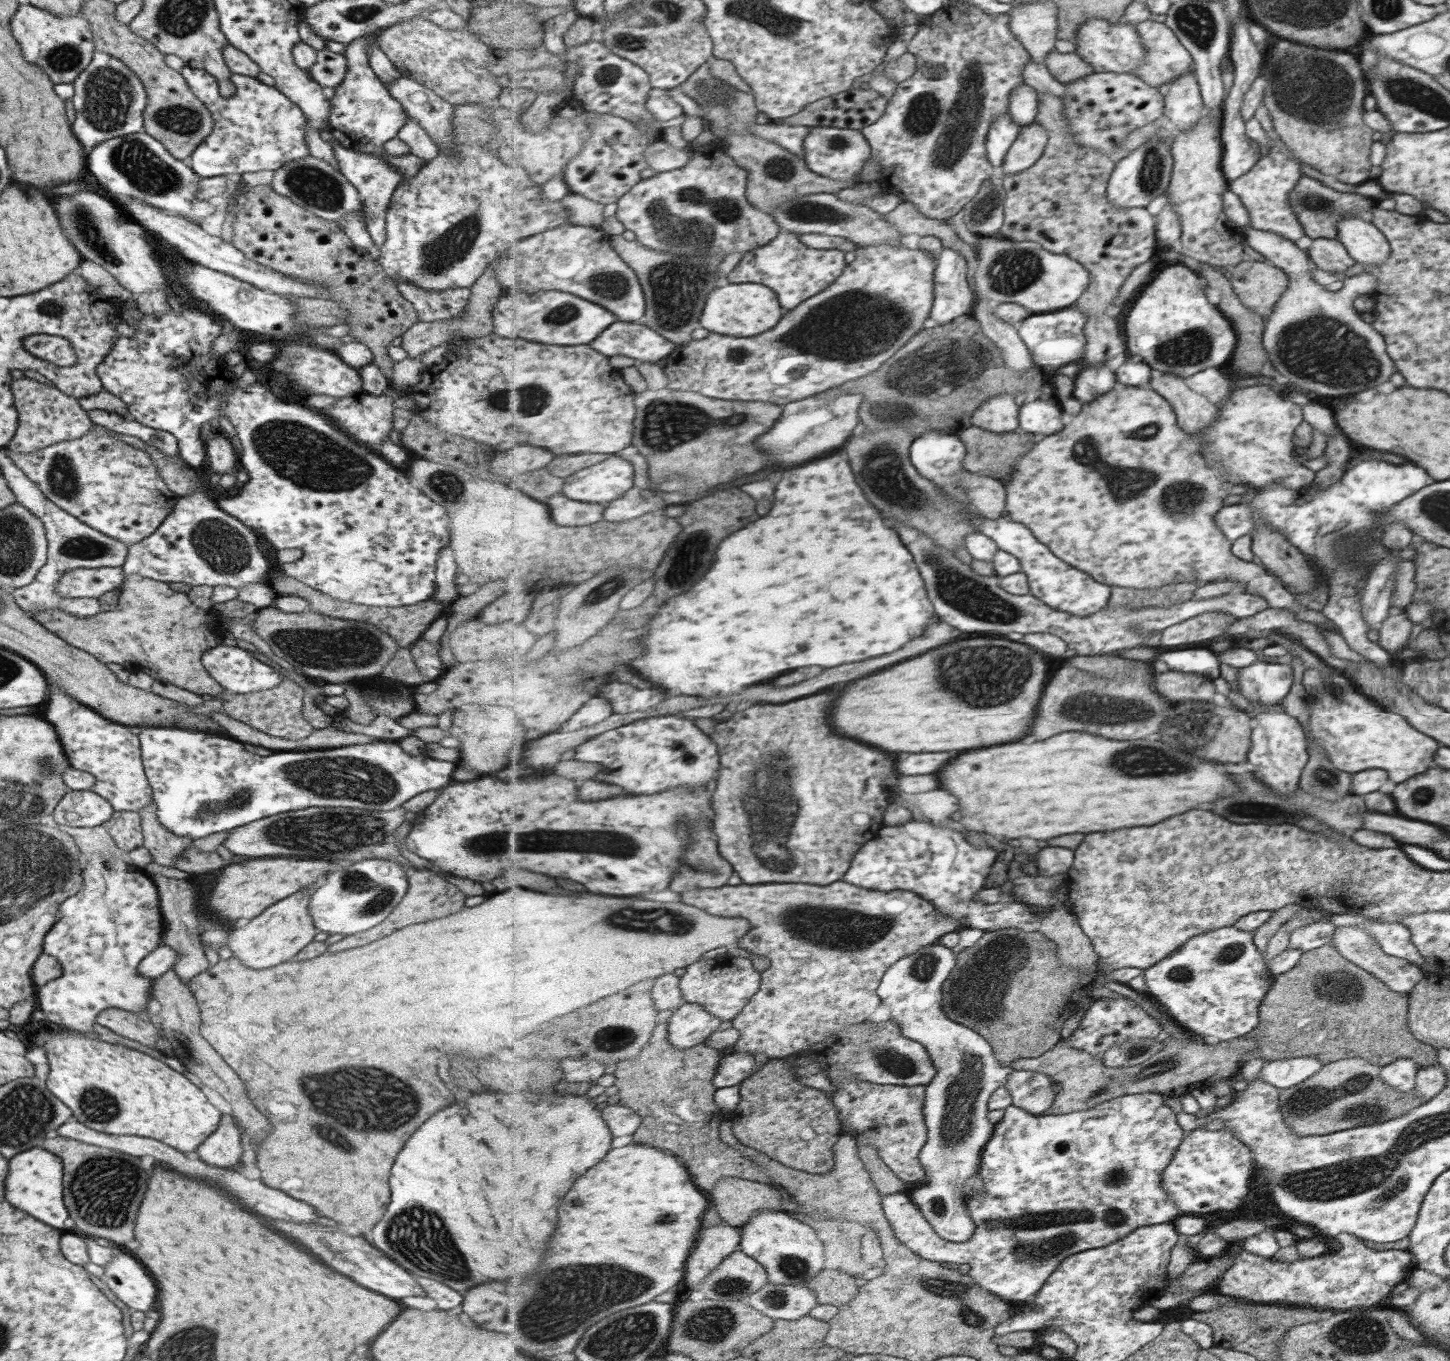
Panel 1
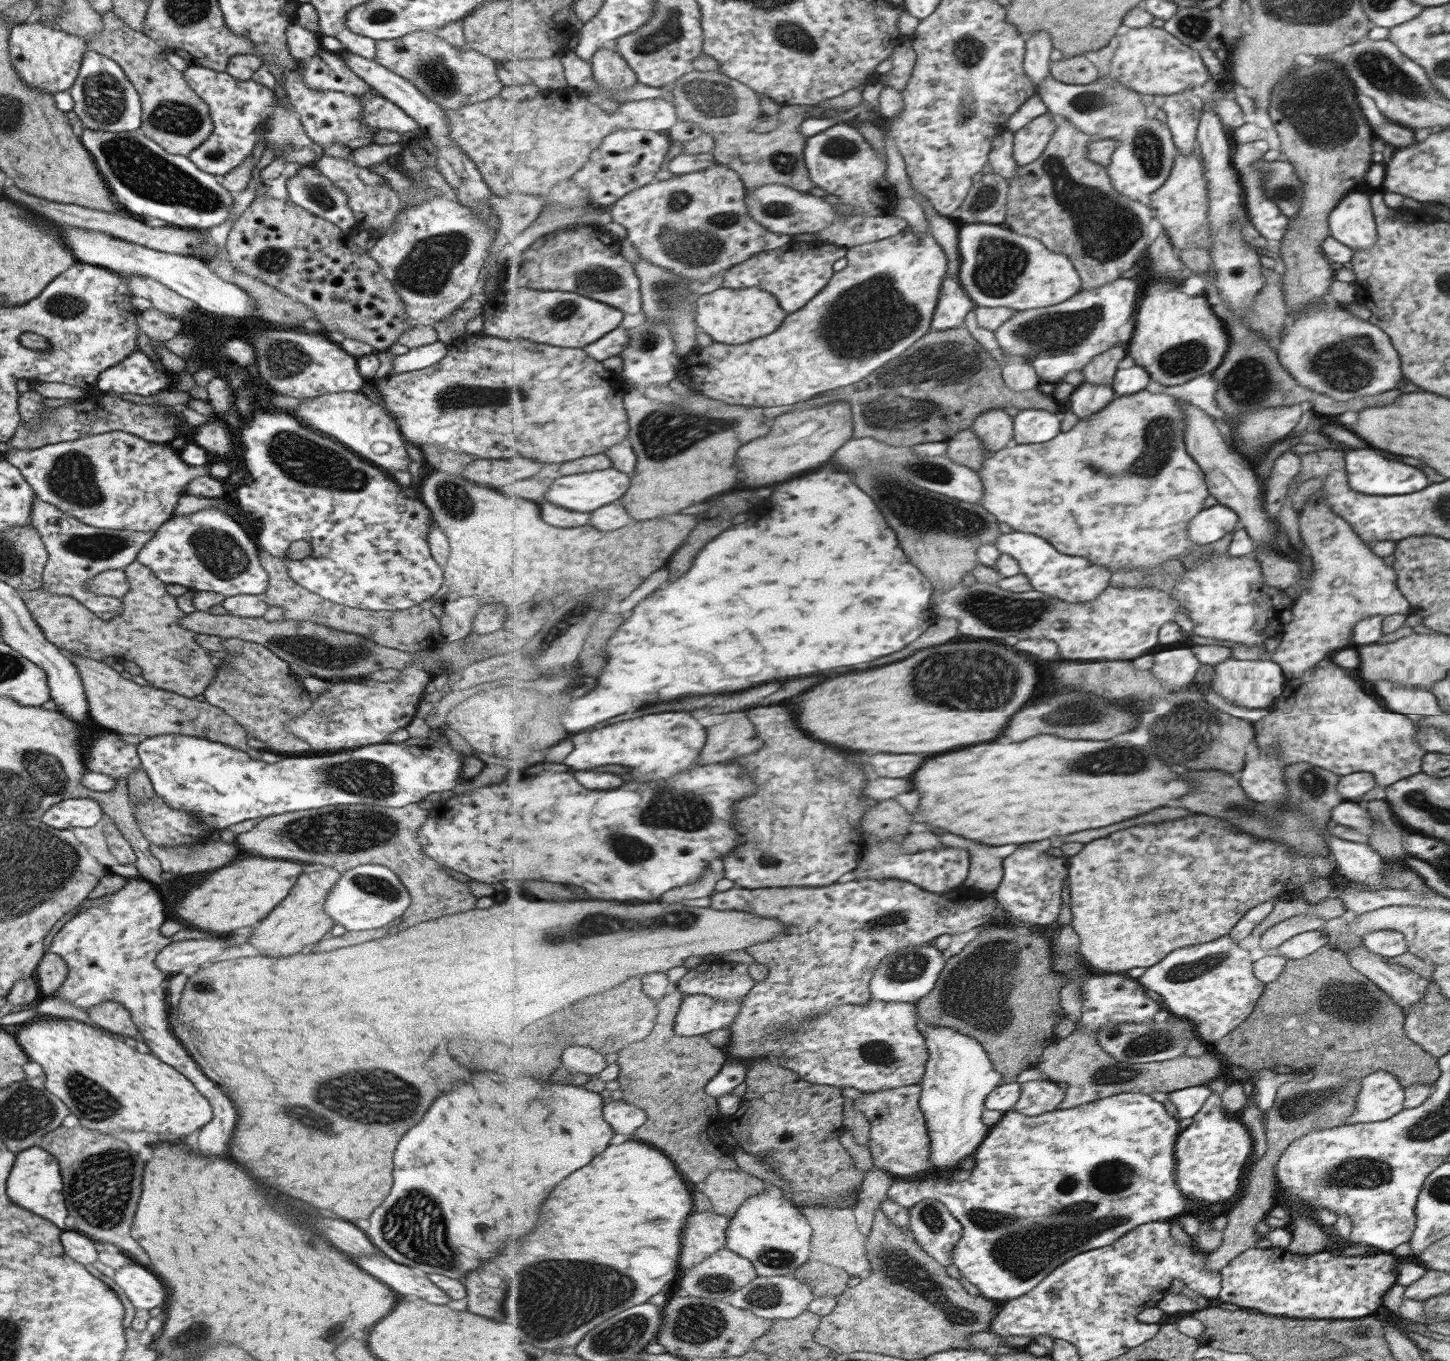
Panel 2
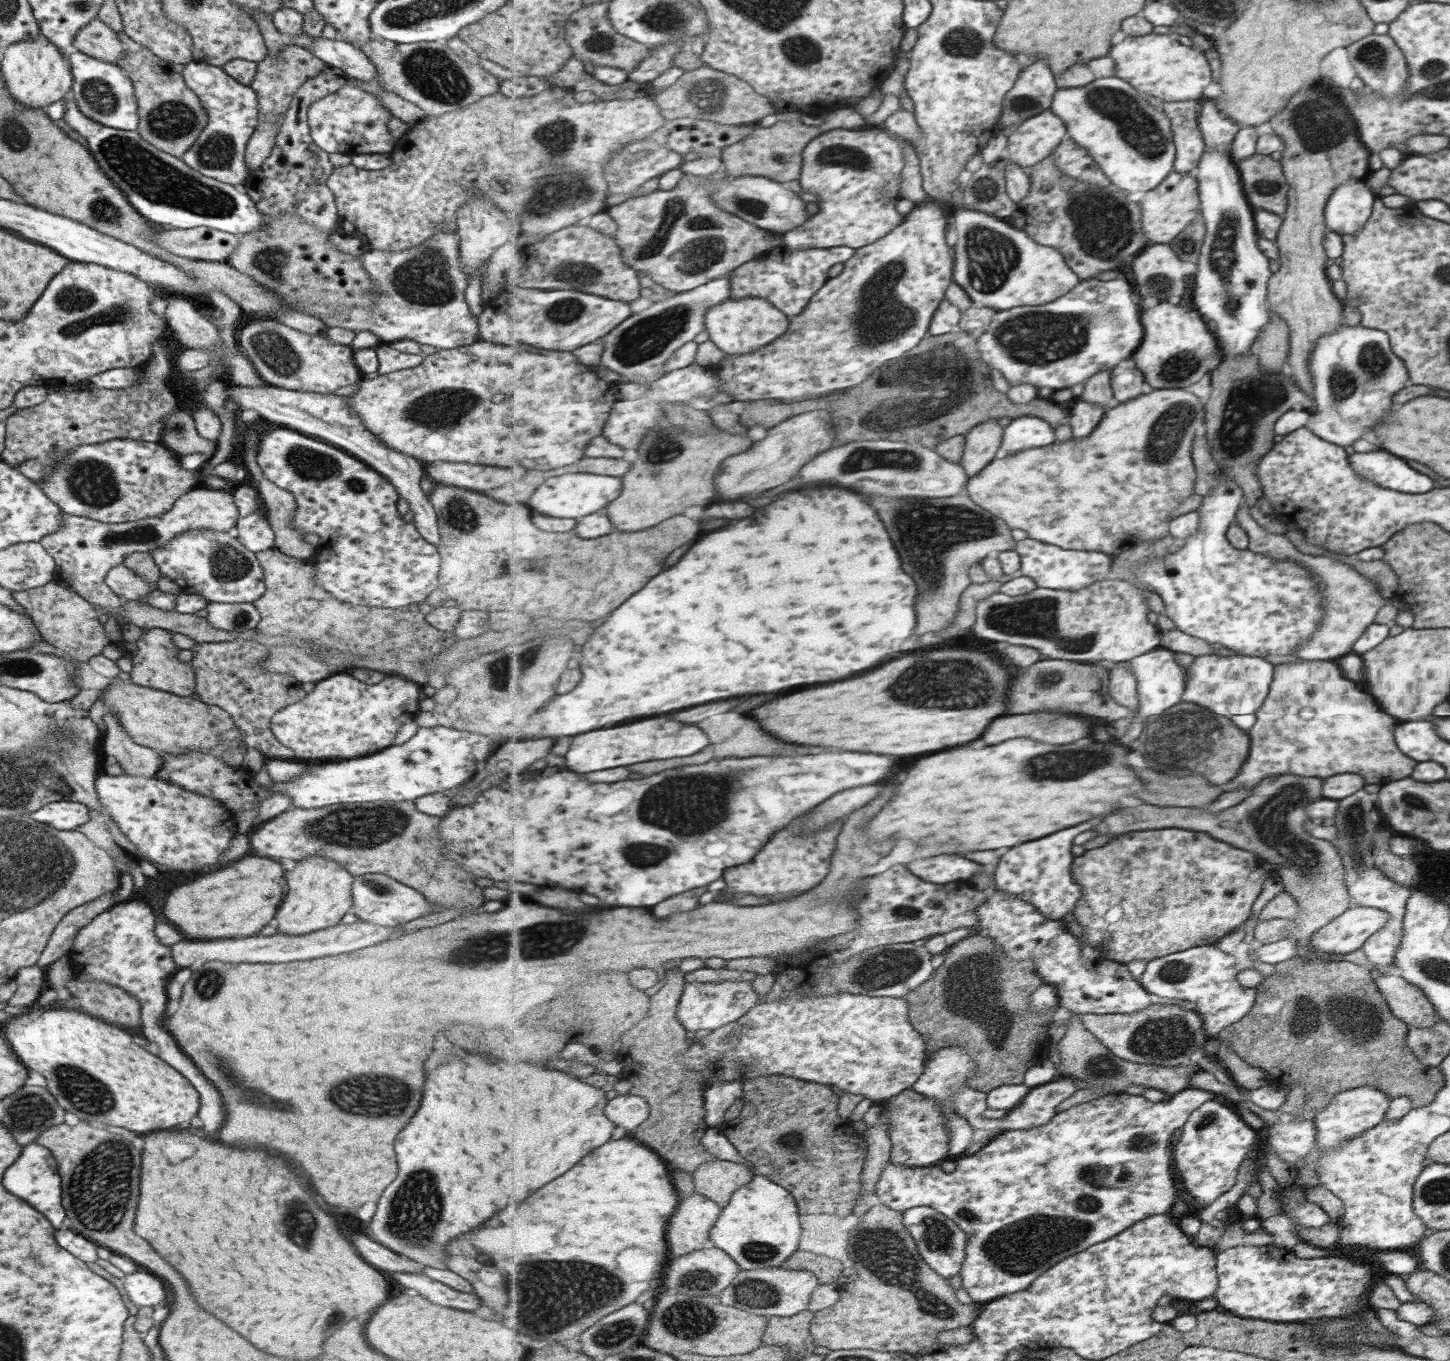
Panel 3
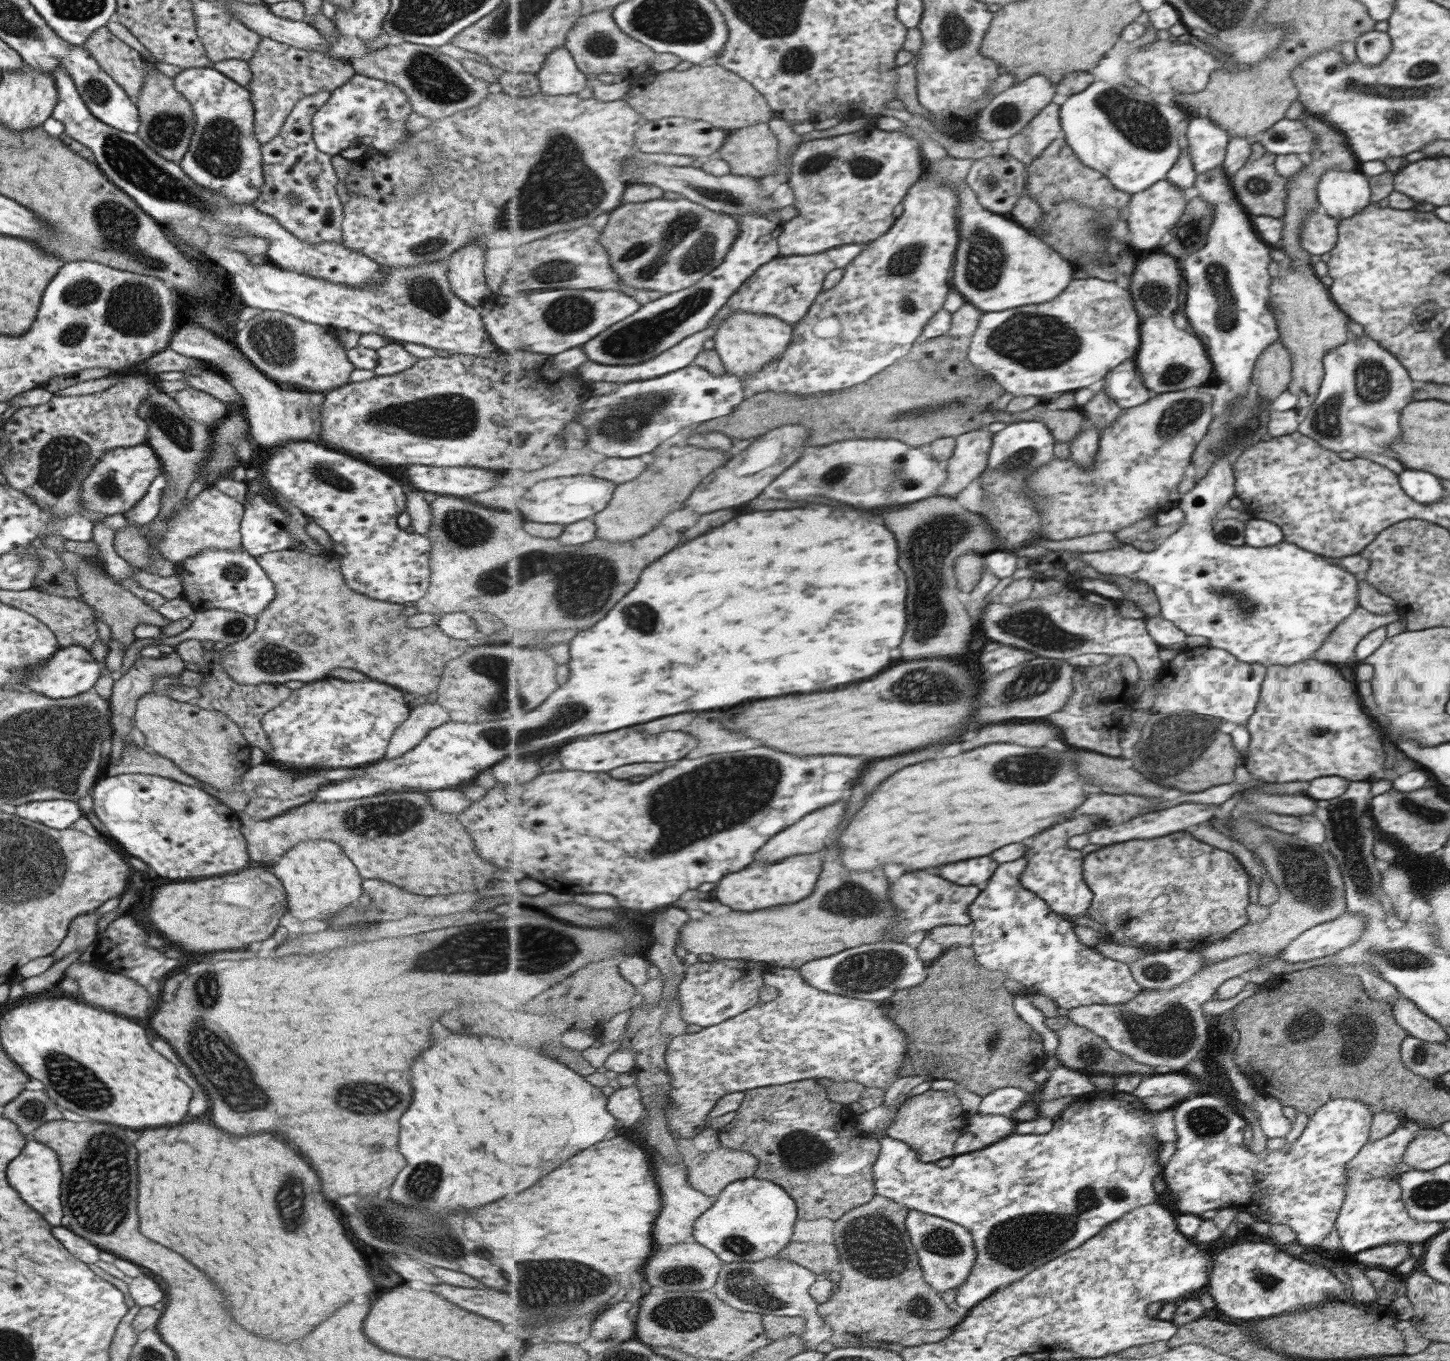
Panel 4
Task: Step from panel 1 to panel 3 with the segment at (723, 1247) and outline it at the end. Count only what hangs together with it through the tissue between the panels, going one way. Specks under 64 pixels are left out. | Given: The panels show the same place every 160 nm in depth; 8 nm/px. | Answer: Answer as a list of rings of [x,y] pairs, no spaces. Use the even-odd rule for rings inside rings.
[[[680,1191],[680,1204],[673,1226],[669,1226],[670,1252],[683,1256],[712,1245],[712,1229],[724,1207],[697,1193],[686,1196]]]

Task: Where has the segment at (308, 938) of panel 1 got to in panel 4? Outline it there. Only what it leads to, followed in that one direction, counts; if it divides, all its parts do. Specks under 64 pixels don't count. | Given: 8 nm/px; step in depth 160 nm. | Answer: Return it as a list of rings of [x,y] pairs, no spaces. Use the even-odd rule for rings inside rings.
[[[306,840],[292,846],[285,855],[276,858],[273,874],[284,888],[286,908],[293,919],[327,921],[342,908],[352,904],[362,892],[362,879],[351,860],[330,840]]]

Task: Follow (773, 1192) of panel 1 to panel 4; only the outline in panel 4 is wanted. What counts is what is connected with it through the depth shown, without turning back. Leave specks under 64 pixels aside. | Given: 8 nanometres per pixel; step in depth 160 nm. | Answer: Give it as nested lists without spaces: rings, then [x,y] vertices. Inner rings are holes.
[[[719,1147],[714,1151],[707,1153],[701,1152],[694,1158],[688,1158],[687,1170],[688,1181],[697,1190],[708,1194],[709,1196],[719,1196],[727,1186],[739,1180],[751,1178],[757,1172],[760,1162],[757,1156],[749,1152]]]

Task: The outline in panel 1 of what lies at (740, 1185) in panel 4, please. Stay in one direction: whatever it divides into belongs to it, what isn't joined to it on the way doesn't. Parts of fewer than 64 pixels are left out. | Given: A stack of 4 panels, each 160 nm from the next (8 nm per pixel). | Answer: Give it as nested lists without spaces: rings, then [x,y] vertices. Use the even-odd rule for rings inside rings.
[[[760,1210],[741,1227],[741,1248],[745,1254],[758,1260],[767,1270],[773,1284],[803,1284],[825,1268],[825,1244],[819,1240],[815,1228],[793,1218],[791,1212]]]

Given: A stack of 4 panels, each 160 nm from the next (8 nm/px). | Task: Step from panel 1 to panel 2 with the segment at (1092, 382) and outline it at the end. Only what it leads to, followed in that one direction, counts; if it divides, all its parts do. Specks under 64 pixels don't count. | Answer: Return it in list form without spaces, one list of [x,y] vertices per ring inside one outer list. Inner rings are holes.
[[[1083,384],[1079,386],[1070,398],[1071,408],[1079,418],[1091,416],[1105,408],[1115,398],[1115,392],[1111,386],[1095,386],[1095,384]]]

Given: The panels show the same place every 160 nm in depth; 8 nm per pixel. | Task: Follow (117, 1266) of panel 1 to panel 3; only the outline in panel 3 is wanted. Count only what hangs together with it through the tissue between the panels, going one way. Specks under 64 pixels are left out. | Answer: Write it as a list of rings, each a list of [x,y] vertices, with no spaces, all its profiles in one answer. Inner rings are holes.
[[[132,1272],[124,1274],[121,1279],[127,1298],[136,1307],[152,1307],[164,1300],[165,1292],[161,1281],[149,1272]]]

